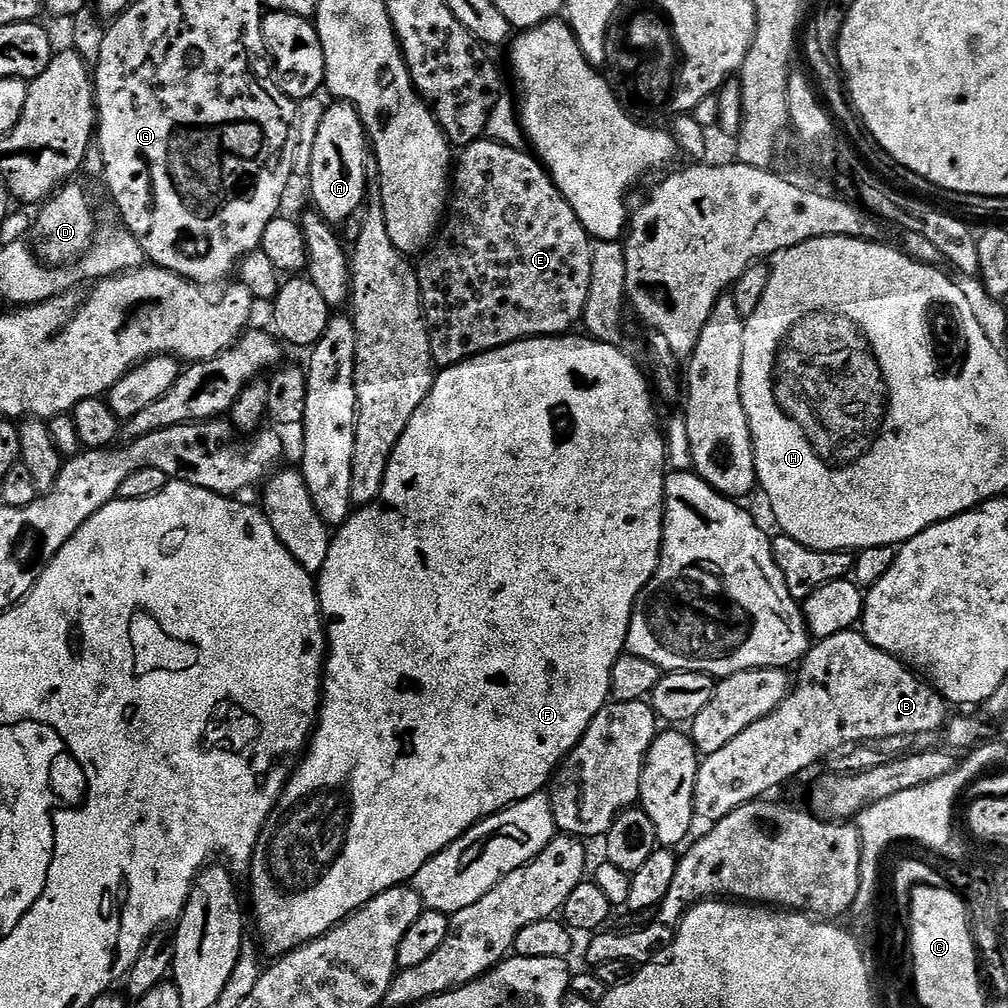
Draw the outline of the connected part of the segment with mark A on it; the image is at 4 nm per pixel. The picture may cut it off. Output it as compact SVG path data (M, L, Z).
M329 103L318 126L318 138L314 138L314 158L306 177L306 183L312 187L315 211L329 224L343 226L354 213L365 207L370 179L366 174L366 162L369 159L370 141L360 112L353 104Z

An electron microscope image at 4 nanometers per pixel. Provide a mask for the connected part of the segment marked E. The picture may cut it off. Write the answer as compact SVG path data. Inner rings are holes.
M489 138L475 140L459 153L454 164L454 187L450 192L450 207L446 212L447 219L443 221L434 243L423 253L424 261L416 268L416 277L420 287L420 301L424 304L424 318L428 321L428 337L432 362L437 369L443 370L460 364L463 360L472 360L483 352L513 344L519 340L531 340L533 336L563 336L571 333L575 324L579 325L584 319L586 300L590 293L591 256L593 237L588 235L582 226L578 214L566 202L544 165L535 155L519 148L499 144Z

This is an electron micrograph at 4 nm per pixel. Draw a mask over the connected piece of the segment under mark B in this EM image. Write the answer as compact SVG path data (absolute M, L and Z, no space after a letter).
M860 630L816 640L800 661L798 671L788 697L769 716L742 730L742 734L738 734L734 742L726 742L718 754L701 759L698 778L694 782L694 810L701 821L727 821L724 819L743 804L774 791L779 784L814 767L819 760L820 763L825 761L842 746L920 736L923 732L939 733L950 716L948 701L927 679L921 678L901 660L878 650L878 646L871 644Z

